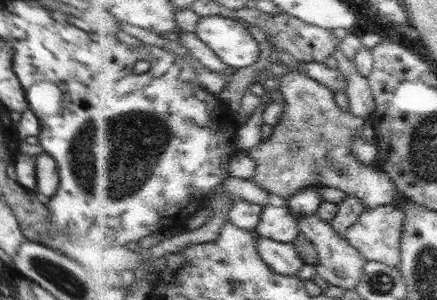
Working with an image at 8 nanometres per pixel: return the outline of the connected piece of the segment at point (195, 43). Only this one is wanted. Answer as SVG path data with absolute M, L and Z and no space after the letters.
M178 28L178 34L182 38L183 44L189 49L200 62L205 65L210 71L220 72L224 76L236 76L238 69L232 65L228 65L217 53L212 45L209 45L197 31L186 32Z

